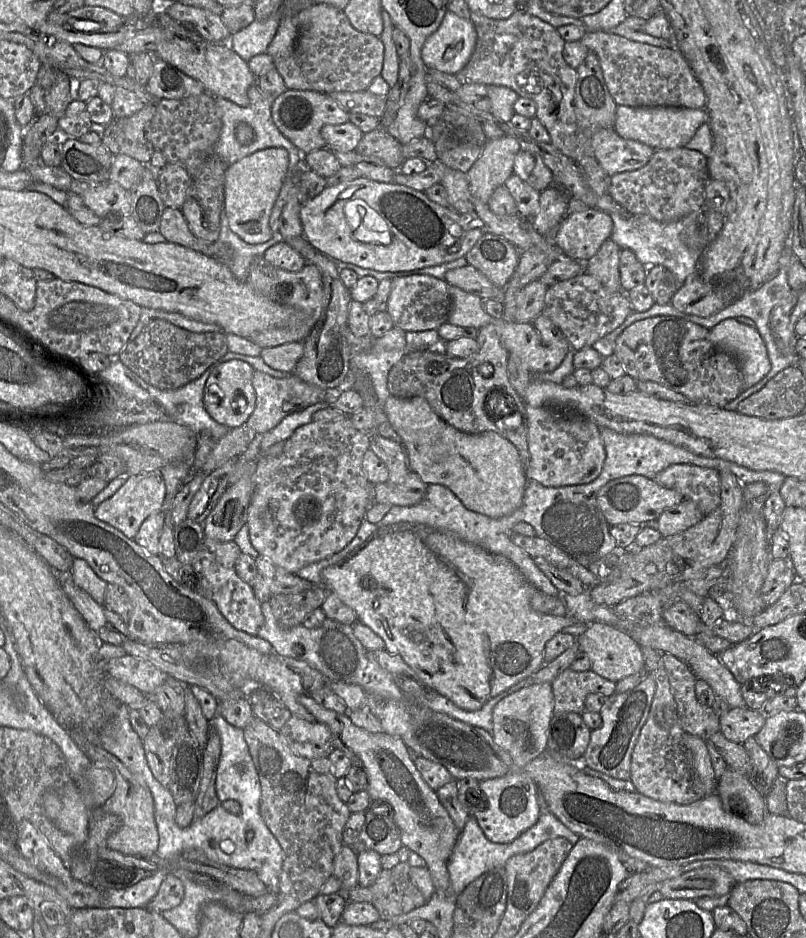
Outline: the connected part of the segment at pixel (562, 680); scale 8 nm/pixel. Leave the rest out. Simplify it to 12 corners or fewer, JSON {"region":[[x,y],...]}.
{"region":[[568,668],[551,683],[554,715],[581,714],[589,694],[616,682]]}

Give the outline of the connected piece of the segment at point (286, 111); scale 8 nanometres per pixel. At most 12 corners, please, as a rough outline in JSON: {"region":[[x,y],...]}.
{"region":[[288,89],[271,104],[276,128],[302,155],[321,130],[349,122],[327,94]]}

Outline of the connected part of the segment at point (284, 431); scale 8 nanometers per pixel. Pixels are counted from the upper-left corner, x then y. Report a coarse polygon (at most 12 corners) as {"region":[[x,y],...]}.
{"region":[[317,403],[287,415],[264,435],[260,455],[285,442],[296,429],[311,423],[315,412],[329,403]]}

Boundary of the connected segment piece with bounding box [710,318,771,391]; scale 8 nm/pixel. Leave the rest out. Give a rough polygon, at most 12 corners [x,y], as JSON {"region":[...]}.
{"region":[[725,319],[710,330],[719,349],[740,361],[742,391],[771,370],[756,328]]}

